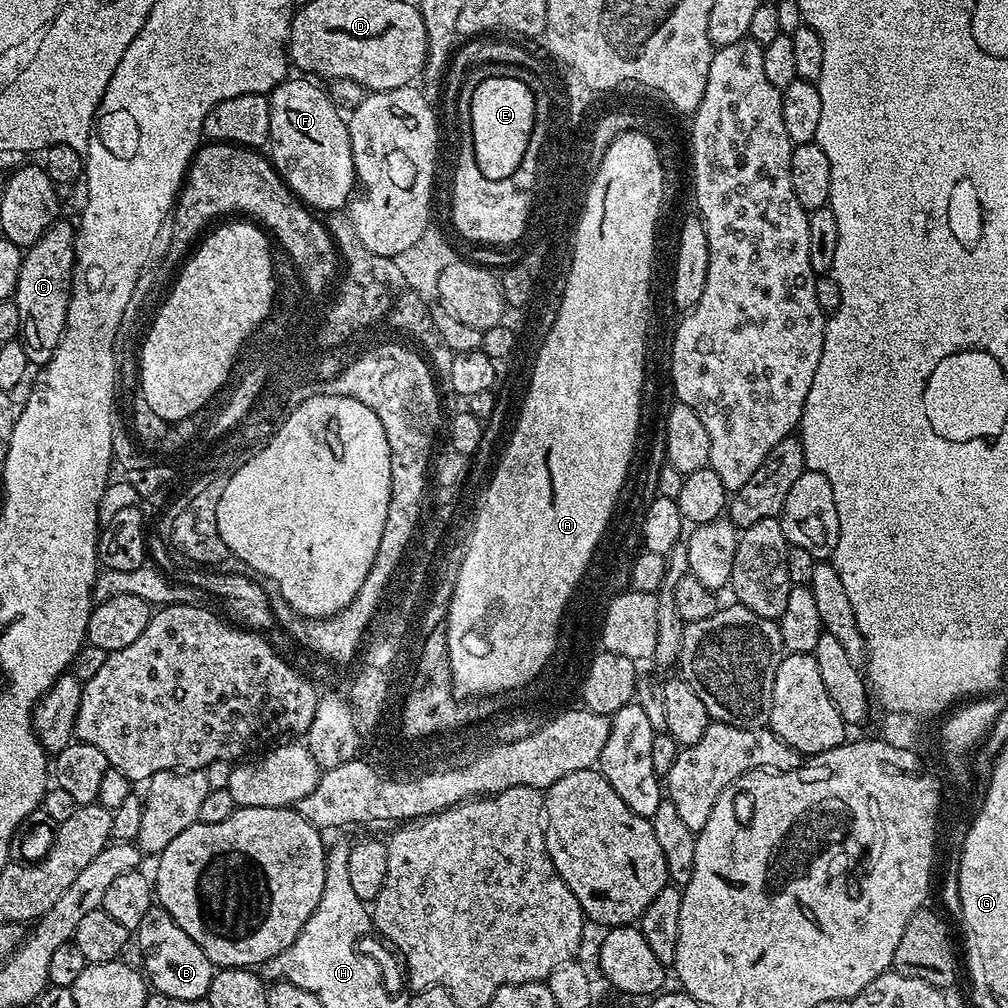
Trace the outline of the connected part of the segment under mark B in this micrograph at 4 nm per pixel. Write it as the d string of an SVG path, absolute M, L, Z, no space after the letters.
M154 906L146 910L142 922L134 929L134 944L140 947L139 963L147 983L159 995L187 1000L207 997L214 965L210 958L206 958L206 954L202 954L202 946L198 946L198 942L194 942L194 938L190 938L190 934L186 934L186 930L182 930L182 926L178 926L178 922L174 922L164 908Z

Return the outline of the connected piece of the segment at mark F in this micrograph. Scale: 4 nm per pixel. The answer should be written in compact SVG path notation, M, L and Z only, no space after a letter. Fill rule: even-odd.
M300 79L304 80L283 80L270 93L270 159L299 200L317 213L331 214L343 209L358 188L348 122L325 89L324 93L311 79Z

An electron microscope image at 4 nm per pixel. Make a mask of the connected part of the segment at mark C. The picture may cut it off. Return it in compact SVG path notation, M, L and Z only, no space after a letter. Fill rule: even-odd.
M57 222L48 233L24 252L14 297L20 315L19 339L26 350L29 365L43 366L50 362L64 333L68 307L72 297L72 271L76 269L77 229Z

